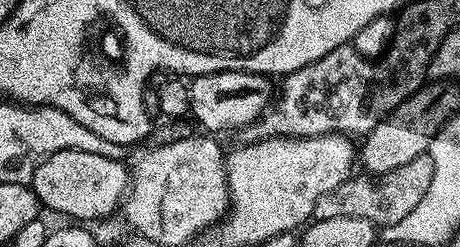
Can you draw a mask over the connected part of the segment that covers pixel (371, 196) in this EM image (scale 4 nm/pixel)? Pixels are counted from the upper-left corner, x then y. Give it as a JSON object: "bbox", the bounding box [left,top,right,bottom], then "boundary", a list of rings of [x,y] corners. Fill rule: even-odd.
{"bbox":[313,153,433,228],"boundary":[[[430,153],[417,156],[417,160],[409,160],[409,164],[401,164],[401,168],[393,168],[384,174],[359,172],[337,184],[333,192],[325,192],[325,196],[319,197],[317,204],[313,204],[313,218],[320,222],[340,216],[361,216],[361,220],[369,220],[376,228],[397,224],[397,220],[409,216],[409,212],[421,204],[432,180],[433,160]]]}

